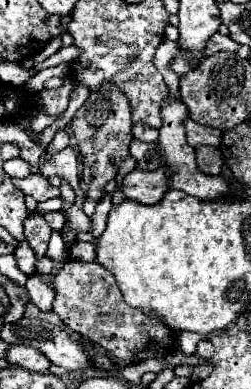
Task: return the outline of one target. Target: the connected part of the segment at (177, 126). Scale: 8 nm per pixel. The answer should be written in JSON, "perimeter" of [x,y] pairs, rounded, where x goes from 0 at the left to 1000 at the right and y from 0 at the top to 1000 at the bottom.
{"perimeter":[[[673,249],[657,265],[649,265],[649,280],[641,280],[641,296],[649,296],[649,326],[633,332],[633,373],[641,373],[641,388],[649,398],[665,404],[665,424],[681,429],[689,450],[681,450],[681,481],[689,486],[721,486],[737,491],[745,501],[769,501],[785,512],[904,512],[920,506],[920,486],[904,476],[904,465],[865,450],[825,450],[825,445],[801,445],[801,434],[785,429],[777,419],[777,383],[761,373],[745,373],[745,357],[737,357],[737,332],[729,332],[729,311],[753,301],[753,285],[737,280],[729,260],[697,254],[697,249]]]}

